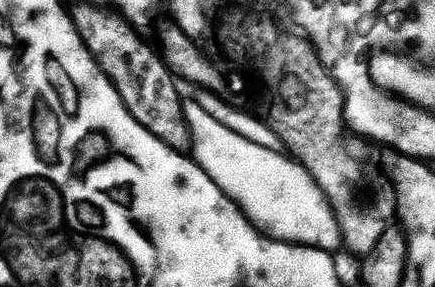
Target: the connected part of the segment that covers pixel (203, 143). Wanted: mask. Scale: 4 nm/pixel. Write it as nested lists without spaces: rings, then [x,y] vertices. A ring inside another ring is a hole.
[[[187,100],[184,105],[186,123],[192,138],[192,157],[198,166],[225,191],[227,197],[250,218],[251,222],[263,234],[273,240],[292,245],[309,245],[312,249],[334,251],[339,248],[342,233],[338,229],[338,220],[330,210],[330,204],[312,179],[312,175],[303,165],[299,165],[293,156],[285,152],[273,153],[265,147],[250,143],[228,127],[221,126],[214,115],[209,114],[203,104]]]

